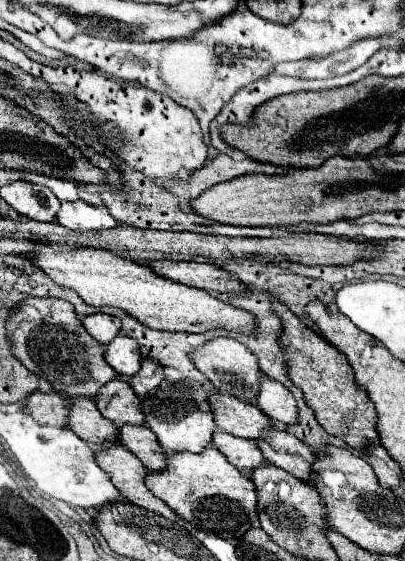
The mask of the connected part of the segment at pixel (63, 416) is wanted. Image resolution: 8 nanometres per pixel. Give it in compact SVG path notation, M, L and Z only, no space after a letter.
M33 392L27 398L27 406L29 412L33 414L33 418L37 418L37 422L47 424L47 426L57 426L57 428L65 428L67 420L69 420L69 406L71 400L51 392L51 394L43 394L43 392Z

